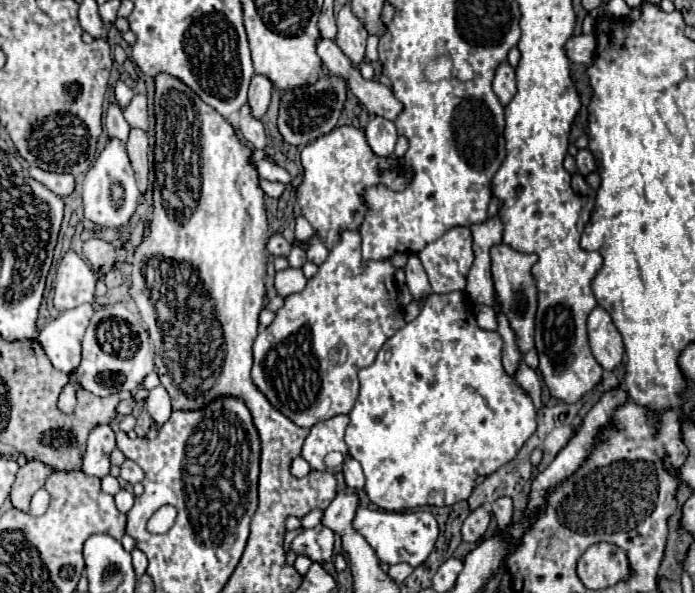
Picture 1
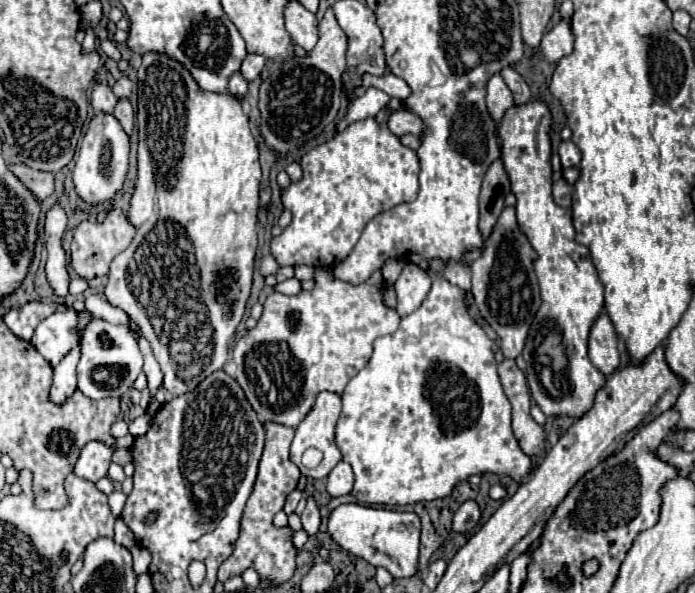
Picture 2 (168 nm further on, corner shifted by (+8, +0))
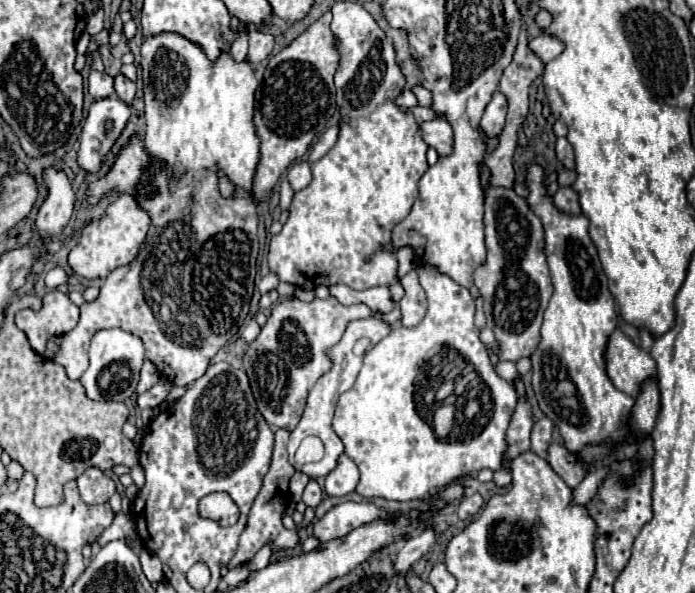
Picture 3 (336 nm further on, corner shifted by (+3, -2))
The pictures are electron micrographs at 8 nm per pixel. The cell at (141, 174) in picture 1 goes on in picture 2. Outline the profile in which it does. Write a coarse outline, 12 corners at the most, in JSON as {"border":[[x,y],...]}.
{"border":[[118,99],[114,117],[132,133],[134,111],[128,99]]}

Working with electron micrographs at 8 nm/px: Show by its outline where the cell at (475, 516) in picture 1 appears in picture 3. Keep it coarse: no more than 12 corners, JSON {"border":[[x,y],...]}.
{"border":[[479,493],[463,497],[457,515],[465,521],[479,513],[483,499]]}

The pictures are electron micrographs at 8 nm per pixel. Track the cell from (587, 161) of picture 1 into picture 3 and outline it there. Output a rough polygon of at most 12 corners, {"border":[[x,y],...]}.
{"border":[[565,137],[557,139],[559,161],[575,169],[575,153]]}

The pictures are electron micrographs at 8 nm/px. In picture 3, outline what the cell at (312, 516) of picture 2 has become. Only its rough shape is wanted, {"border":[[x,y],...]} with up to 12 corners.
{"border":[[315,479],[309,481],[303,501],[317,507],[323,497],[323,489]]}

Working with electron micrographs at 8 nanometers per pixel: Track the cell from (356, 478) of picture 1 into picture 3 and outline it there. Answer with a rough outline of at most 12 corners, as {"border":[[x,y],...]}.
{"border":[[347,455],[325,477],[325,493],[343,497],[359,483]]}

